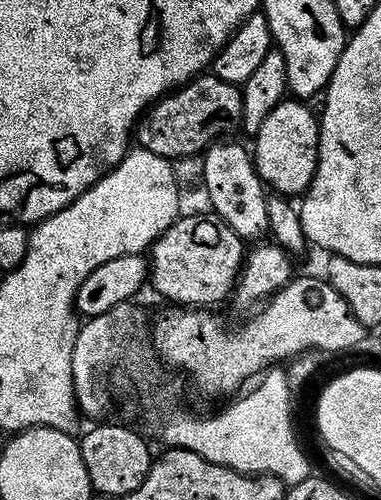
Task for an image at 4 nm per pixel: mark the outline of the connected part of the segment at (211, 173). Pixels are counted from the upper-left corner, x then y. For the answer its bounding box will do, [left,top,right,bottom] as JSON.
[202,140,269,242]

